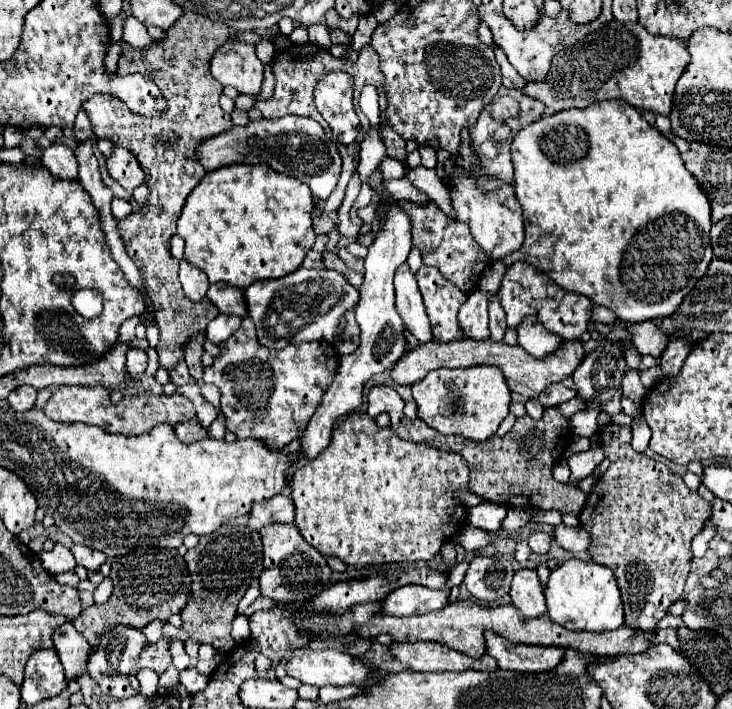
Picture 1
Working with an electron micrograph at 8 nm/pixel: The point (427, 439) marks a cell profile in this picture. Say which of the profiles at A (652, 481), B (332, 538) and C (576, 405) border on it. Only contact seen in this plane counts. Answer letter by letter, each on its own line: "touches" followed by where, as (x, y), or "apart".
A: touches (585, 504)
B: touches (435, 448)
C: touches (561, 411)

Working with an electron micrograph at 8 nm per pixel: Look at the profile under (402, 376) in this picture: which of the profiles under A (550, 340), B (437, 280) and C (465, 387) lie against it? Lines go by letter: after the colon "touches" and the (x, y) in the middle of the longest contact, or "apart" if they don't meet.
A: touches (534, 356)
B: touches (448, 341)
C: touches (466, 367)

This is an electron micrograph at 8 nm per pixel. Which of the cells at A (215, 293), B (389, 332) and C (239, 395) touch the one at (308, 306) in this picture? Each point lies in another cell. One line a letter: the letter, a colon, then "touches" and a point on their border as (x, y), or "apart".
A: touches (245, 303)
B: touches (359, 296)
C: touches (285, 346)

